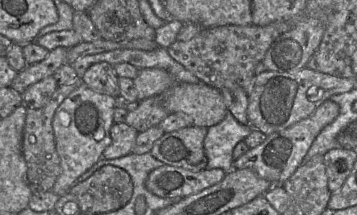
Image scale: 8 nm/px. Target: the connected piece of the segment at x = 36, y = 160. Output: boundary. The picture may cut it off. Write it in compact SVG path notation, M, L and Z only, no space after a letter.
M75 80L70 84L60 86L43 108L27 110L22 139L22 154L27 164L28 184L33 194L51 191L61 173L52 121L60 104L82 84L82 80Z

